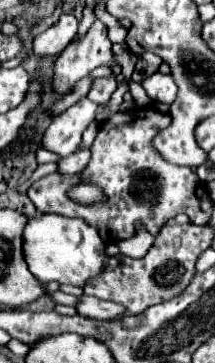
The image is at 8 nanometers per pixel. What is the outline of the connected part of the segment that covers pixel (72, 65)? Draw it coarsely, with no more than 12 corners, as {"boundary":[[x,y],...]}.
{"boundary":[[103,22],[75,38],[53,62],[53,90],[71,90],[97,66],[111,64]]}

